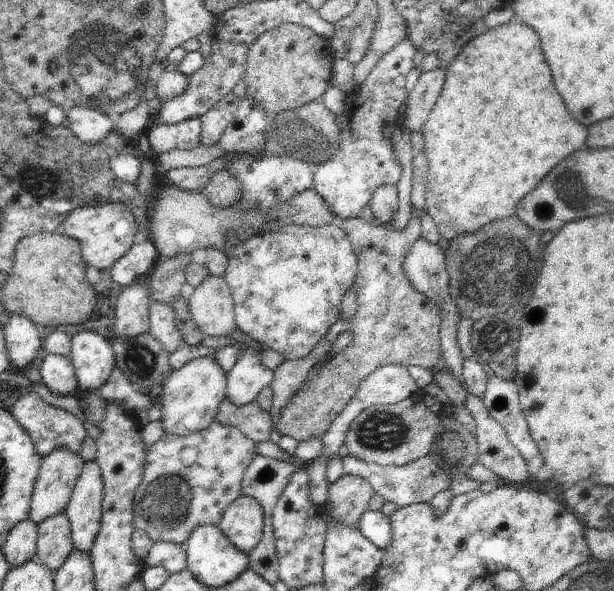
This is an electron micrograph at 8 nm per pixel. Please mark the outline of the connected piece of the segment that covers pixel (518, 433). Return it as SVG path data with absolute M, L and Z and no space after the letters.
M495 375L488 380L481 397L489 414L505 429L511 444L527 461L530 476L536 476L544 460L529 432L527 420L519 410L519 390L515 381L503 380Z

